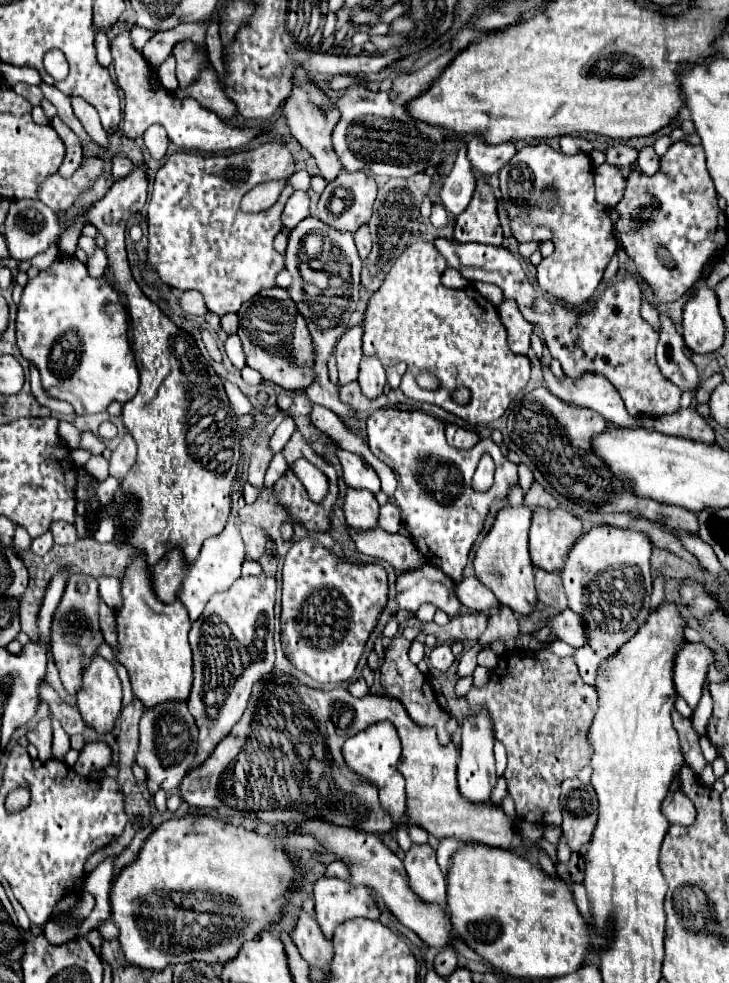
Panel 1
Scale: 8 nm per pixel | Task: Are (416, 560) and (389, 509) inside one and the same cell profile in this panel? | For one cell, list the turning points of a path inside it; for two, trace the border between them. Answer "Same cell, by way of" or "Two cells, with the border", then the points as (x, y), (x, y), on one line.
Two cells, with the border (378, 525), (388, 533), (396, 534), (402, 532)

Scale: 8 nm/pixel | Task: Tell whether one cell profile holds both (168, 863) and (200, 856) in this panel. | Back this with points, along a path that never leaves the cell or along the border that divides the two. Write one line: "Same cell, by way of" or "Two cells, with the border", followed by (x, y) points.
Same cell, by way of (184, 864)

